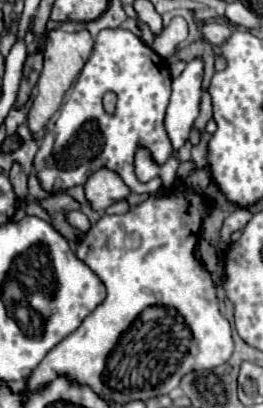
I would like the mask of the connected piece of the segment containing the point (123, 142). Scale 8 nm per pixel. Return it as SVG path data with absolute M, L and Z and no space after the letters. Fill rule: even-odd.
M103 29L95 39L95 49L91 53L87 65L83 67L77 83L67 93L67 101L63 103L63 107L59 111L59 119L55 123L55 143L53 143L51 153L39 155L33 161L37 179L41 181L41 185L47 191L63 191L63 189L73 187L73 185L83 185L91 173L95 173L101 167L107 167L107 169L119 173L133 193L155 193L155 191L159 191L161 189L159 177L151 179L145 185L137 181L133 159L135 159L135 153L139 147L147 149L151 153L153 161L159 165L163 165L173 155L169 137L167 137L165 127L163 127L163 117L165 117L165 109L169 105L169 97L171 97L169 63L163 61L163 57L159 57L151 47L147 47L131 31ZM105 91L113 91L117 95L117 109L113 115L105 113L105 109L101 105L101 97Z

